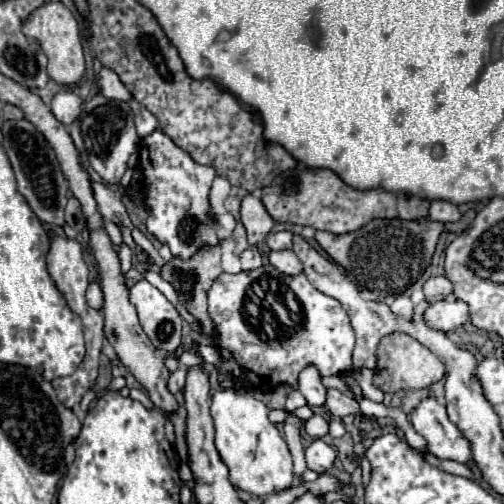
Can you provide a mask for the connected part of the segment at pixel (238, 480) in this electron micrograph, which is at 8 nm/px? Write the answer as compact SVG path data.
M236 382L232 388L218 390L212 396L210 414L216 426L216 448L222 462L230 470L230 482L252 496L280 492L294 480L290 450L276 426L268 420L268 412L270 408L256 400L252 390L240 382Z

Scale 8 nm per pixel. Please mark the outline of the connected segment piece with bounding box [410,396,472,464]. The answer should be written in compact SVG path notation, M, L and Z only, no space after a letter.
M434 396L424 398L412 410L410 422L414 430L426 438L428 448L434 456L460 464L468 464L472 460L470 440L454 422L450 422L446 406L440 404Z

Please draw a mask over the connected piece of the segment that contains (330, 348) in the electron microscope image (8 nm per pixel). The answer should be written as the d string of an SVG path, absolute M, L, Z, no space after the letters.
M270 264L250 272L220 274L208 290L208 314L218 332L218 352L224 360L224 372L248 384L262 384L254 388L270 390L280 384L296 384L300 370L314 364L322 376L334 376L352 366L354 332L342 304L318 292L304 274L286 276Z

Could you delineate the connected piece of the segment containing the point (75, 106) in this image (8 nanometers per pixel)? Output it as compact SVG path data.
M62 90L52 98L52 114L62 122L62 124L72 124L82 108L82 100L72 92L72 90Z

